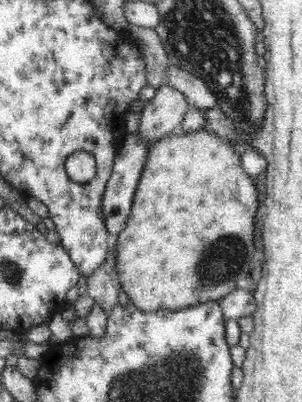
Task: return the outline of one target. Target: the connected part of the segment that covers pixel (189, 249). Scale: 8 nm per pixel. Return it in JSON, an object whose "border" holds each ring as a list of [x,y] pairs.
{"border":[[[206,130],[164,137],[148,151],[142,178],[134,193],[128,225],[117,236],[114,277],[140,310],[179,310],[221,300],[252,270],[256,213],[260,197],[254,179],[242,168],[241,155],[226,139]]]}

